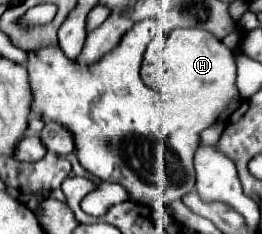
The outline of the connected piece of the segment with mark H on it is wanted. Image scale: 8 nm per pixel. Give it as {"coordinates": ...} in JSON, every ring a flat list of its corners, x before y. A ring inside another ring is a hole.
{"coordinates":[[176,29,168,35,158,56,160,87,158,90,148,89,140,79,142,61,136,59,136,53,130,45,130,33,134,31,124,33,122,41,118,41,118,49,114,49,114,53,106,53,106,57,102,57,98,65,90,65,90,69,82,69,82,65,78,65,78,59,68,59,60,45,28,51,26,69,30,75,30,89,34,89,34,101,30,107,32,113,38,115,42,121,62,121,62,125,66,125,66,129,74,133,76,157,86,171,100,177,102,181,120,183,128,189,130,197,136,203,148,203,152,199,162,199,164,203,170,203,194,191,192,157,198,147,198,135,202,129,216,123,220,111,238,95,234,83,236,63,232,51,226,45,222,45,222,41,218,41,212,33,206,33,206,29],[156,141,162,141,166,145,164,187,158,187,154,183,154,157,150,153,154,153]]}

